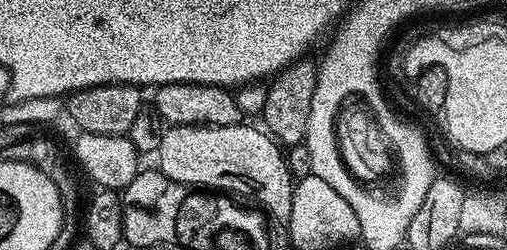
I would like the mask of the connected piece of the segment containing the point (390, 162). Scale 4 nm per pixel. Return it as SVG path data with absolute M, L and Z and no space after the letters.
M360 91L345 94L336 104L330 121L336 158L340 158L344 174L348 174L348 178L352 178L352 182L356 182L364 194L396 200L396 196L401 195L401 187L404 187L403 158L368 96Z

